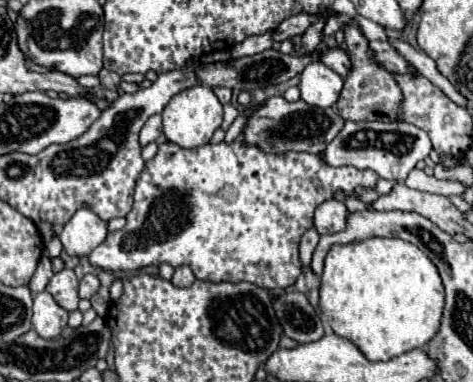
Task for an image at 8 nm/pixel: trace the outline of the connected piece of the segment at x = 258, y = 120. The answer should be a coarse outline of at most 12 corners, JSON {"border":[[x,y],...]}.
{"border":[[275,95],[243,127],[265,153],[321,153],[343,129],[335,107]]}

